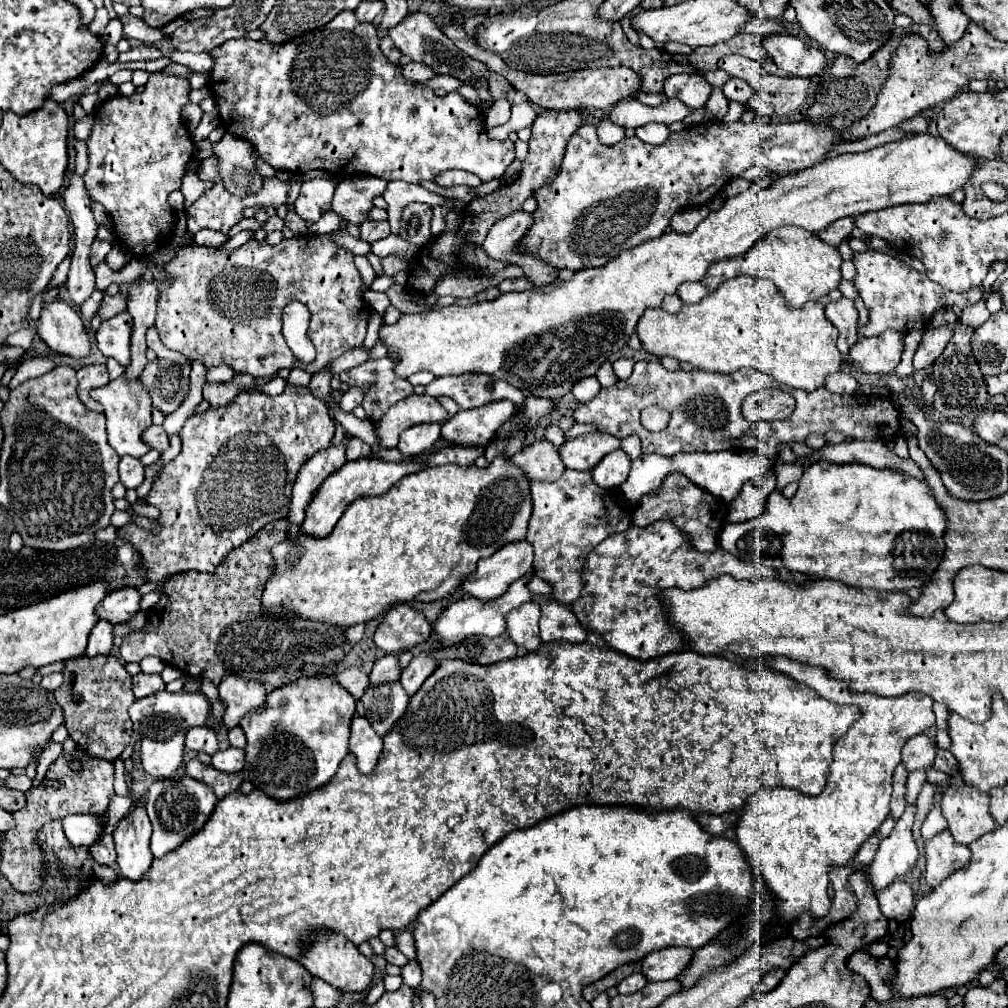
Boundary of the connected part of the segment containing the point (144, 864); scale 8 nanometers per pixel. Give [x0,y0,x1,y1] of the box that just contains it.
[112,798,154,880]

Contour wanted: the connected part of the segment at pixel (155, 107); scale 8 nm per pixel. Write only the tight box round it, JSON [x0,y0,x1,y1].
[83,72,194,256]

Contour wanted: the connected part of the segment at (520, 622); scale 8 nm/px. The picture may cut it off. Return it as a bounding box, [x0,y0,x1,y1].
[506,602,542,652]

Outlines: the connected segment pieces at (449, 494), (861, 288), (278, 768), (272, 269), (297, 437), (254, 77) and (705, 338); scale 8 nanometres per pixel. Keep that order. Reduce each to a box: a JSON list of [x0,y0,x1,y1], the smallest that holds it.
[[262,456,532,628],[852,250,982,336],[240,678,354,800],[156,236,370,378],[116,384,334,582],[208,12,514,182],[636,276,844,390]]

